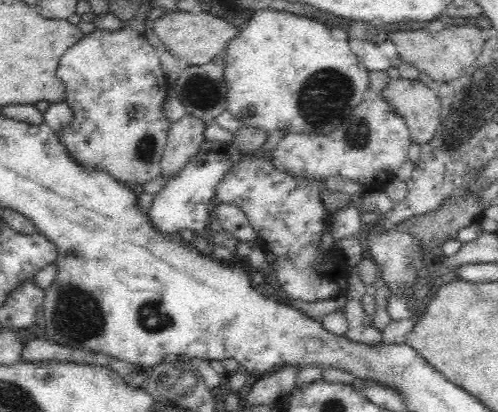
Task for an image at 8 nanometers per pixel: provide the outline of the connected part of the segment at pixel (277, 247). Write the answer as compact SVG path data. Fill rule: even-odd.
M262 153L246 154L220 180L215 203L234 204L244 210L256 233L264 239L266 249L277 255L273 268L283 290L290 299L308 303L335 297L348 288L347 268L341 251L333 251L327 263L318 258L318 241L332 220L320 198L320 183L294 178L272 168Z

